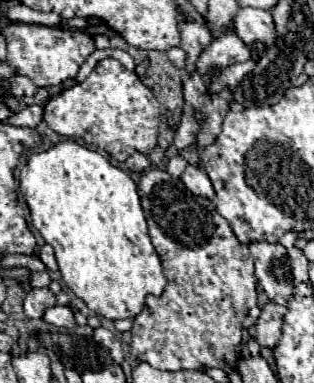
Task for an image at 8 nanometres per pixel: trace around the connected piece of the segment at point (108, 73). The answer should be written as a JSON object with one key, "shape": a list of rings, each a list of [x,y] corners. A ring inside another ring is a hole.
{"shape":[[[103,59],[83,81],[53,97],[45,105],[47,125],[67,137],[79,137],[89,145],[105,149],[113,159],[125,161],[135,151],[151,153],[159,135],[159,101],[137,75],[117,59]]]}

